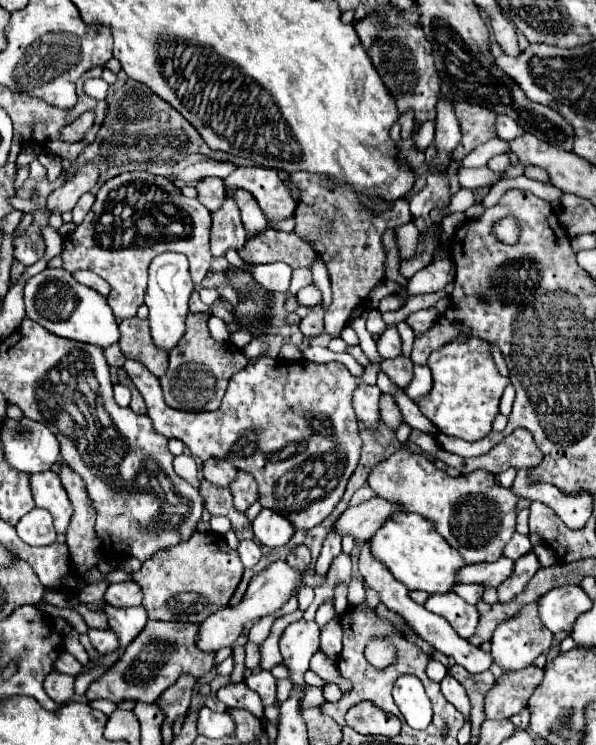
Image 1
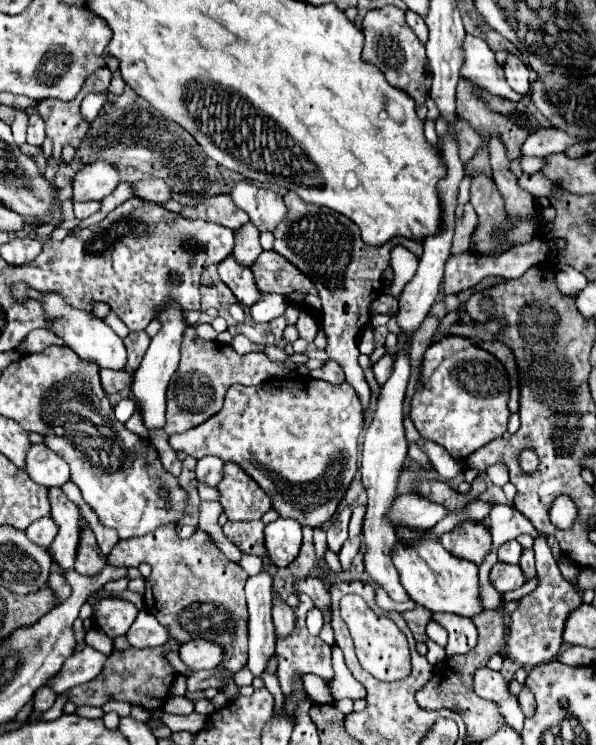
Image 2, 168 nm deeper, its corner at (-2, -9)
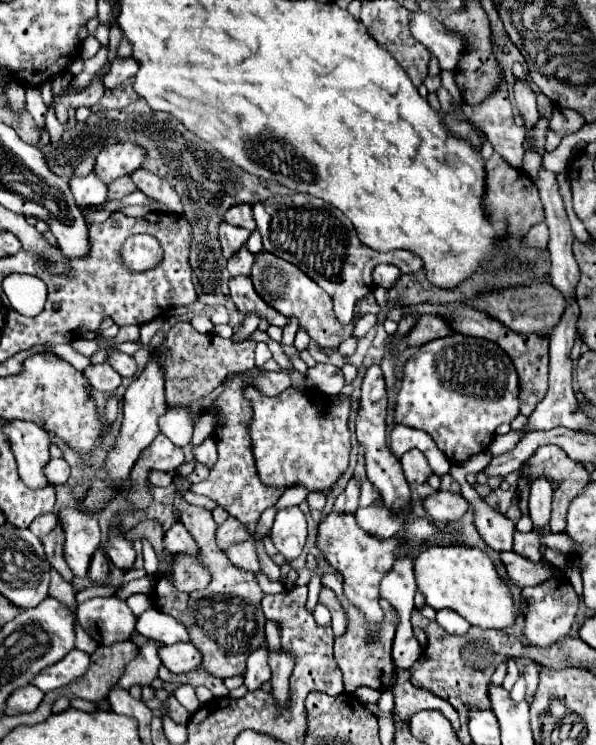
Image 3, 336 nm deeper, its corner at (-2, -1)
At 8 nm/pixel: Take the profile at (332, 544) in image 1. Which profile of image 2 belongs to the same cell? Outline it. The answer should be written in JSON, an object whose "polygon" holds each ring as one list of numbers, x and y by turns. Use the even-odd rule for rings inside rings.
{"polygon":[[344,508,336,520,330,524,330,528,326,530,328,534,328,548,332,552,340,552,344,540,348,538,348,522,350,522,350,514,352,514,352,508]]}

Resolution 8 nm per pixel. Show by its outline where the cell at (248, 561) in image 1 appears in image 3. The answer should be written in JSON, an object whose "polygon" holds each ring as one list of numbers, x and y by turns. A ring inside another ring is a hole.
{"polygon":[[260,646,256,652,248,656,246,672,244,672,244,684,248,690,260,688,264,682,270,680,270,668,268,668,268,646]]}

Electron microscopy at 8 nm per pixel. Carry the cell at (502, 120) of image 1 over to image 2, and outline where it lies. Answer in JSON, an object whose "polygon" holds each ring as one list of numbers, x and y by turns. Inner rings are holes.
{"polygon":[[542,128,528,136,528,140,522,146,522,154,524,156,550,156,550,154,564,152,576,142,580,142,580,138,570,136,564,130]]}

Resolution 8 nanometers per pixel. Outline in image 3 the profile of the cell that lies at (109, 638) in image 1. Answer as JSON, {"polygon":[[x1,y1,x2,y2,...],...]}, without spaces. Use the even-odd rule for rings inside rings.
{"polygon":[[74,648,68,656,64,656,64,660,56,662,54,666,40,672,40,676,36,676,32,680,32,684,36,684,42,692,50,692,60,686,66,686,72,680,76,680,78,676,84,676,84,672,88,670,88,660,90,660,88,652]]}

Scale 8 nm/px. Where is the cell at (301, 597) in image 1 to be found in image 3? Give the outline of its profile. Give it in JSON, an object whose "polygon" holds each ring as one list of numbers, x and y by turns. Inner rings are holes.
{"polygon":[[257,573,255,577,265,594,278,594,286,591,286,587,281,581,269,580,269,578,263,573]]}

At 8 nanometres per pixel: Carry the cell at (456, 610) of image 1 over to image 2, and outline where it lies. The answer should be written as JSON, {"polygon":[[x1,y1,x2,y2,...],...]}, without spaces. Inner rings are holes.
{"polygon":[[434,614,434,620,448,630,448,646,446,646,448,656,466,654,476,646,478,632,472,620,464,616,452,616,452,614]]}

